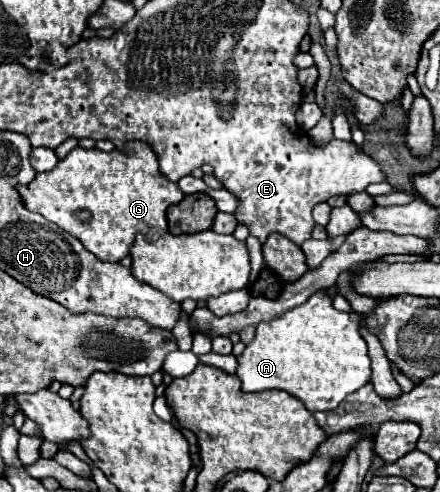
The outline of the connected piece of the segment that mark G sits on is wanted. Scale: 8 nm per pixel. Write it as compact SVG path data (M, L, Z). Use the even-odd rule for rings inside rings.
M142 142L130 144L130 152L102 152L98 148L84 150L76 146L54 170L38 174L28 186L18 186L16 190L30 212L42 214L64 232L76 236L102 262L120 262L128 256L138 232L146 234L158 228L160 236L166 232L174 236L196 234L212 228L218 212L210 196L184 196L178 184L166 180L158 170L158 160L150 152L150 146Z

